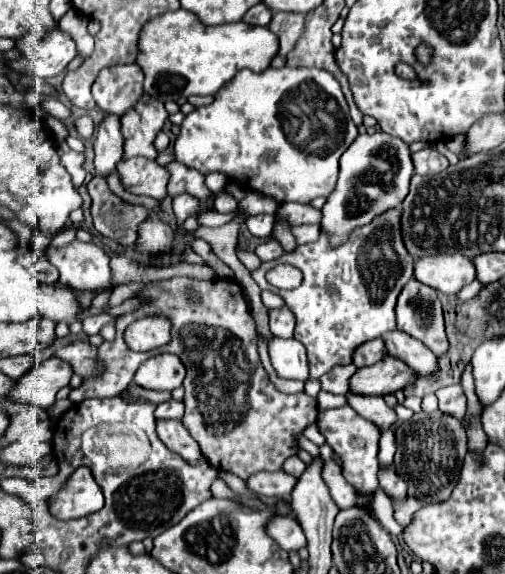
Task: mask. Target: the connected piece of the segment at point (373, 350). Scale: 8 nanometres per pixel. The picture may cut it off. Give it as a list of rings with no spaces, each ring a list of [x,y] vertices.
[[[376,338],[376,340],[364,342],[360,348],[356,348],[352,362],[354,362],[358,368],[362,368],[362,366],[372,366],[372,364],[380,362],[386,354],[388,354],[388,352],[386,352],[386,344],[382,342],[382,338]]]

